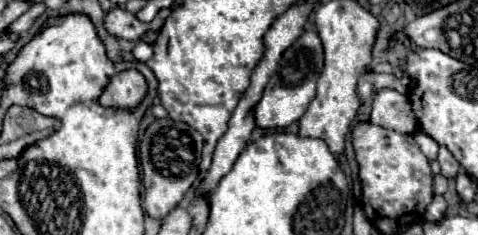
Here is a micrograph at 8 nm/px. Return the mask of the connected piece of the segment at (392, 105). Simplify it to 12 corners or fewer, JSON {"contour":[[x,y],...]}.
{"contour":[[382,88],[370,122],[400,134],[418,124],[408,96]]}

